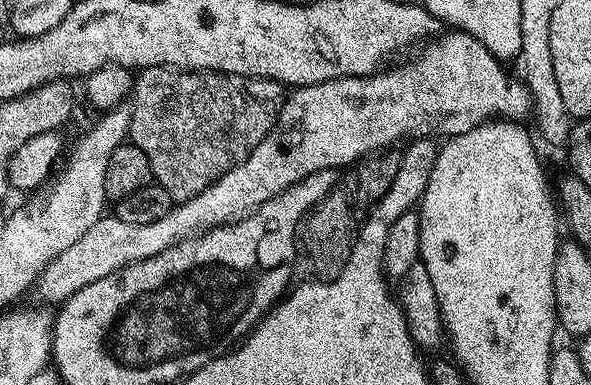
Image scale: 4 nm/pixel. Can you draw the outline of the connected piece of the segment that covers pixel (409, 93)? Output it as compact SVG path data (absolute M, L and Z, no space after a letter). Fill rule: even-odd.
M445 31L436 39L424 46L421 57L401 65L398 69L386 68L371 77L340 77L314 85L302 85L294 88L293 93L284 98L277 115L277 124L264 139L255 147L248 159L227 171L218 181L204 189L198 197L189 201L174 204L163 219L155 223L123 223L115 215L103 215L79 238L79 243L67 247L59 259L55 259L39 275L35 286L35 294L41 301L52 307L60 306L68 297L75 295L83 287L95 283L99 279L107 279L107 275L117 273L121 269L133 265L136 261L151 259L172 245L187 241L191 237L200 237L220 225L233 225L251 216L260 205L267 203L275 195L287 191L295 183L299 183L307 175L320 169L340 170L341 165L352 166L362 159L376 155L382 151L392 150L400 141L410 139L448 139L458 137L486 121L508 119L518 123L524 122L533 109L533 96L529 93L524 80L509 81L505 74L506 66L479 39L472 37L468 31Z

